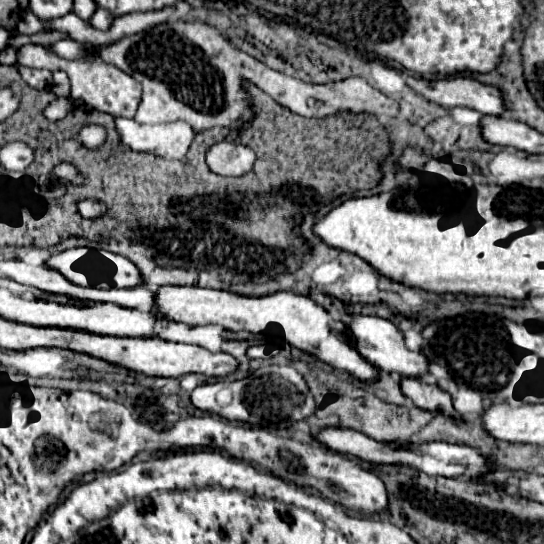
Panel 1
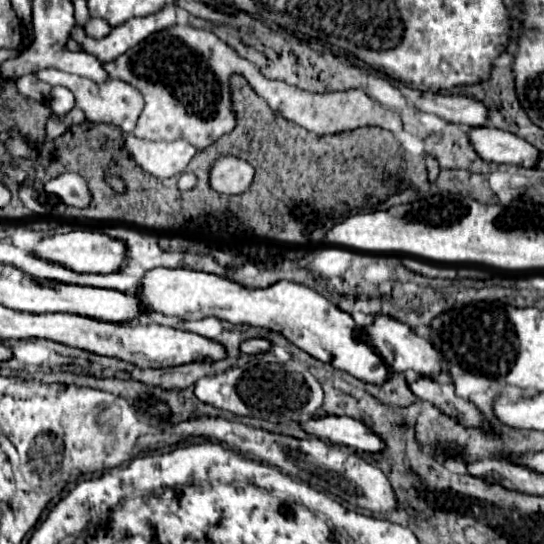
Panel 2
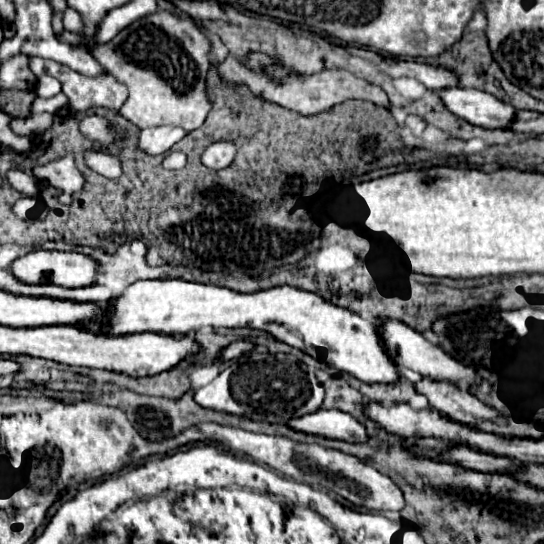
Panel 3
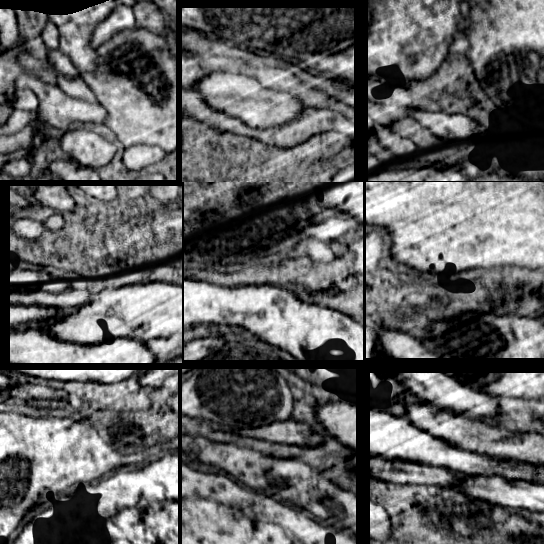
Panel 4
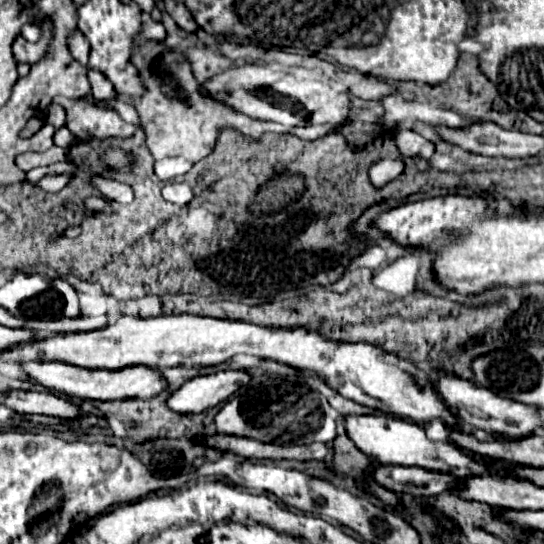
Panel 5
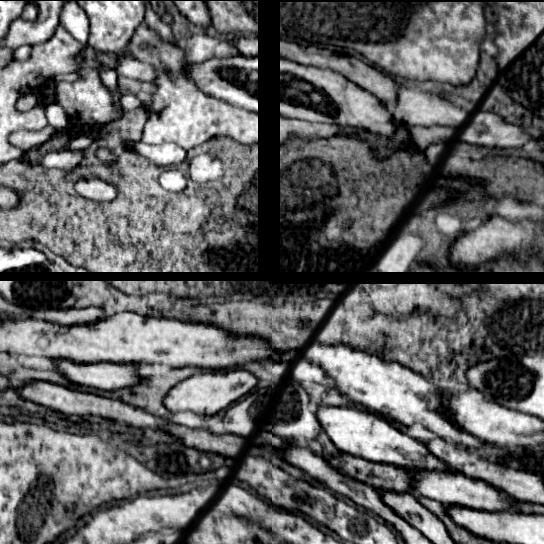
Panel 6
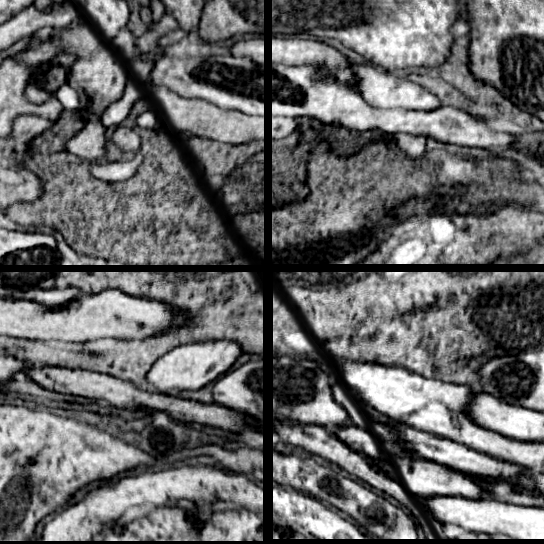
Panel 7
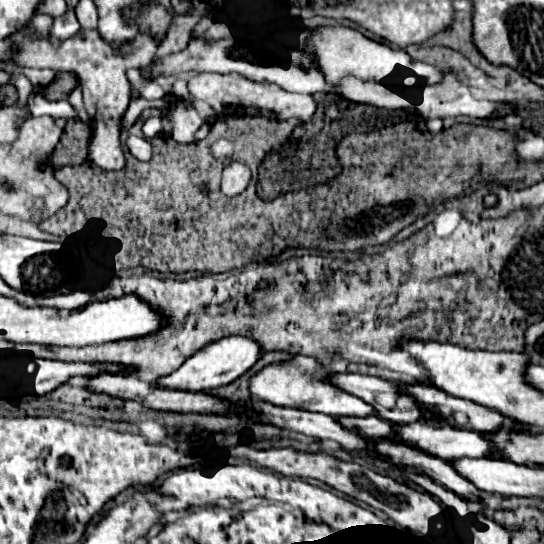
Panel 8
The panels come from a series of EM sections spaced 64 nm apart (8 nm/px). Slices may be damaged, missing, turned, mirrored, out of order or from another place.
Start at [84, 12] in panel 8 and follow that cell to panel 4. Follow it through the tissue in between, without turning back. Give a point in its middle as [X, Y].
[50, 34]

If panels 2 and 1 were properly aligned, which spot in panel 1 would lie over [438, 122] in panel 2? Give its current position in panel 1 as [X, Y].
[439, 108]

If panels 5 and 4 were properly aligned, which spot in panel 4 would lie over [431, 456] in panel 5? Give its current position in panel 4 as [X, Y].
[403, 447]

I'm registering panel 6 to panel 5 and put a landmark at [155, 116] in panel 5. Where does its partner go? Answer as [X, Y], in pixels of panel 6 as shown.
[154, 99]

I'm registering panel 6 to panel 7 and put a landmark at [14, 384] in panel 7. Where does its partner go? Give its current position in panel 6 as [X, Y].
[24, 406]

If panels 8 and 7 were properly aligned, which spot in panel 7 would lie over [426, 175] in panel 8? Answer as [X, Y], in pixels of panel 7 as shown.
[398, 202]

